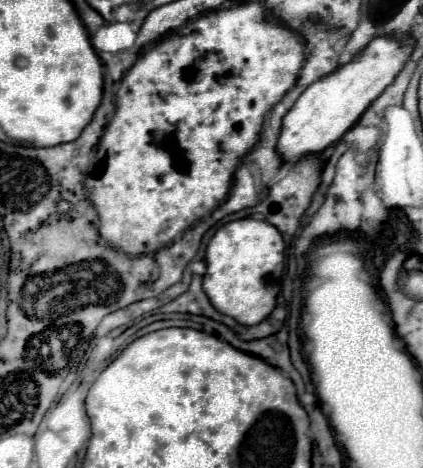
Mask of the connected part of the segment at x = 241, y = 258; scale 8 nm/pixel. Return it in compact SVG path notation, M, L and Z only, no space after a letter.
M243 218L243 220L233 220L229 224L221 226L207 244L205 262L207 262L207 272L203 276L203 288L205 288L205 294L209 296L211 304L221 314L233 316L243 326L255 326L273 312L273 308L277 304L277 294L281 290L285 242L283 242L279 230L273 228L269 222L255 220L255 218Z

